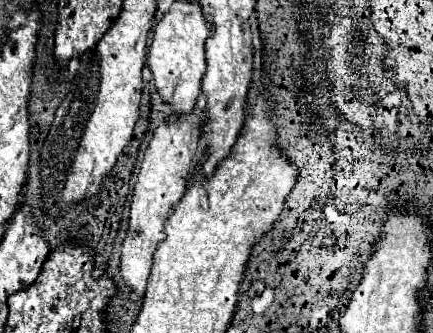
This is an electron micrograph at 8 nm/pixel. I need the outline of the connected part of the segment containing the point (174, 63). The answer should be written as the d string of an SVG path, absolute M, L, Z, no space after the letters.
M173 1L169 11L155 27L149 47L147 65L153 71L159 95L165 103L173 105L177 113L189 113L201 93L201 79L205 75L205 41L211 37L213 25L203 15L197 1Z

